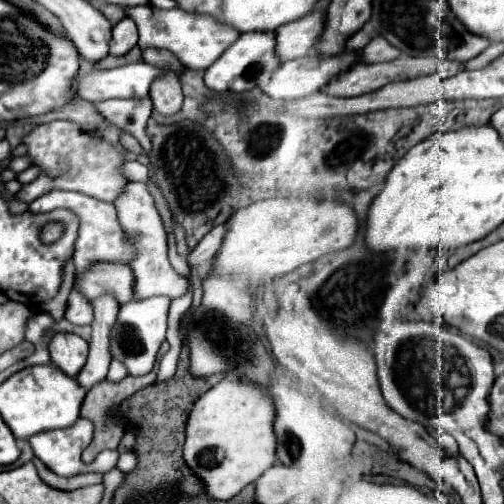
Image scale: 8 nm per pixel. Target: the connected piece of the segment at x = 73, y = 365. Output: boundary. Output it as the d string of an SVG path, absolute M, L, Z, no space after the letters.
M55 333L49 343L51 361L71 377L75 377L85 365L87 351L89 351L87 341L73 333Z

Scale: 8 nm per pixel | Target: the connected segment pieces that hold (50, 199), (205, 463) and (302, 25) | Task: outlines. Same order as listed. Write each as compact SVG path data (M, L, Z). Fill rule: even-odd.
M53 189L45 195L41 195L39 199L35 199L29 209L35 211L35 213L45 213L45 211L53 211L53 209L71 209L79 215L81 219L81 227L79 227L79 237L77 237L77 243L75 243L75 253L73 253L73 263L75 263L75 279L81 277L81 273L85 269L89 269L91 265L95 263L123 263L123 265L129 265L135 257L135 247L129 243L129 237L127 233L123 231L123 227L119 225L117 221L117 215L115 215L115 207L113 203L107 203L107 201L99 201L95 197L89 197L89 195L83 195L83 193L77 193L77 191L59 191L59 189Z
M225 377L197 399L193 411L189 413L183 457L203 479L209 497L231 499L273 467L277 449L273 421L275 403L269 391L247 379Z
M317 9L297 21L285 23L277 29L277 55L281 61L305 57L315 51L315 43L325 29L325 9Z

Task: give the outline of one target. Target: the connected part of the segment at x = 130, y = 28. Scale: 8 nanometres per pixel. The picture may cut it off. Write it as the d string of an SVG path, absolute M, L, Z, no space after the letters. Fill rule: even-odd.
M121 19L115 27L113 27L113 41L111 41L111 55L125 55L127 51L131 51L137 45L139 33L137 33L137 25L133 23L133 19Z

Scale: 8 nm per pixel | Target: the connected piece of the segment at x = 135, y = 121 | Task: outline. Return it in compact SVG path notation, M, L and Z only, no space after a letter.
M113 99L113 101L99 101L95 103L95 111L107 119L109 123L117 125L119 129L131 133L139 145L151 153L151 141L145 133L147 115L151 113L151 99Z

